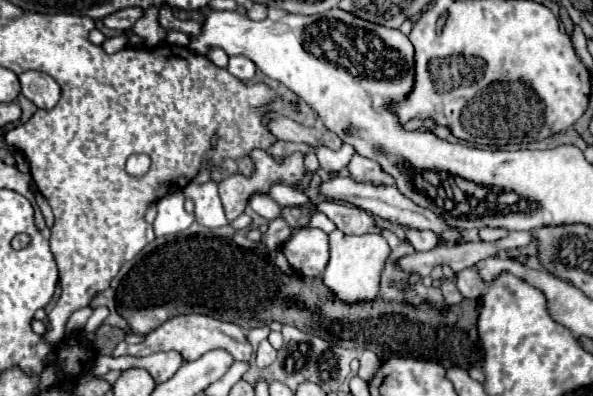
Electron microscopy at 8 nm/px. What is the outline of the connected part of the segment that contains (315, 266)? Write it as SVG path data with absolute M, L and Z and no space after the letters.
M300 229L282 247L288 263L302 277L320 277L328 265L328 235L322 229Z

